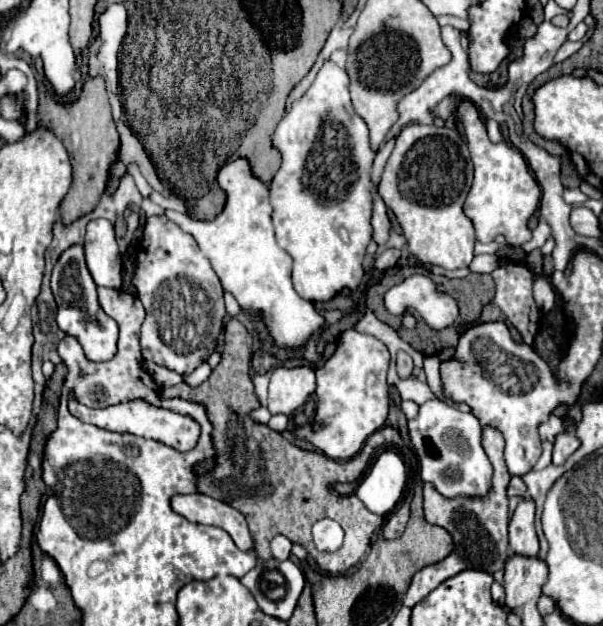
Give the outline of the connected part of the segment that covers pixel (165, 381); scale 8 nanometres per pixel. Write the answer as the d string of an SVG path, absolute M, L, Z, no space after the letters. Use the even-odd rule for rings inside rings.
M143 362L143 366L145 366L145 370L149 370L149 372L153 374L155 382L157 382L161 388L173 386L173 384L181 382L181 378L183 378L183 376L177 376L175 372L167 370L167 368L163 368L163 366L157 366L157 364L153 364L153 362Z

